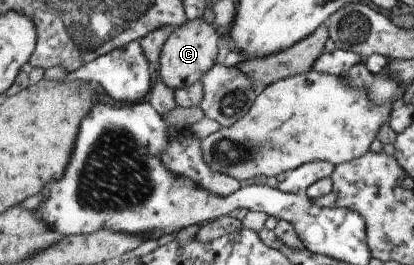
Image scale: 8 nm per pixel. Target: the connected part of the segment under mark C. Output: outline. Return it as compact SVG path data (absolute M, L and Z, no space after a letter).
M203 17L178 27L164 46L157 74L168 85L171 85L171 88L182 89L193 86L203 80L205 74L217 66L215 64L217 64L219 52L221 52L219 40L221 40L219 30Z

